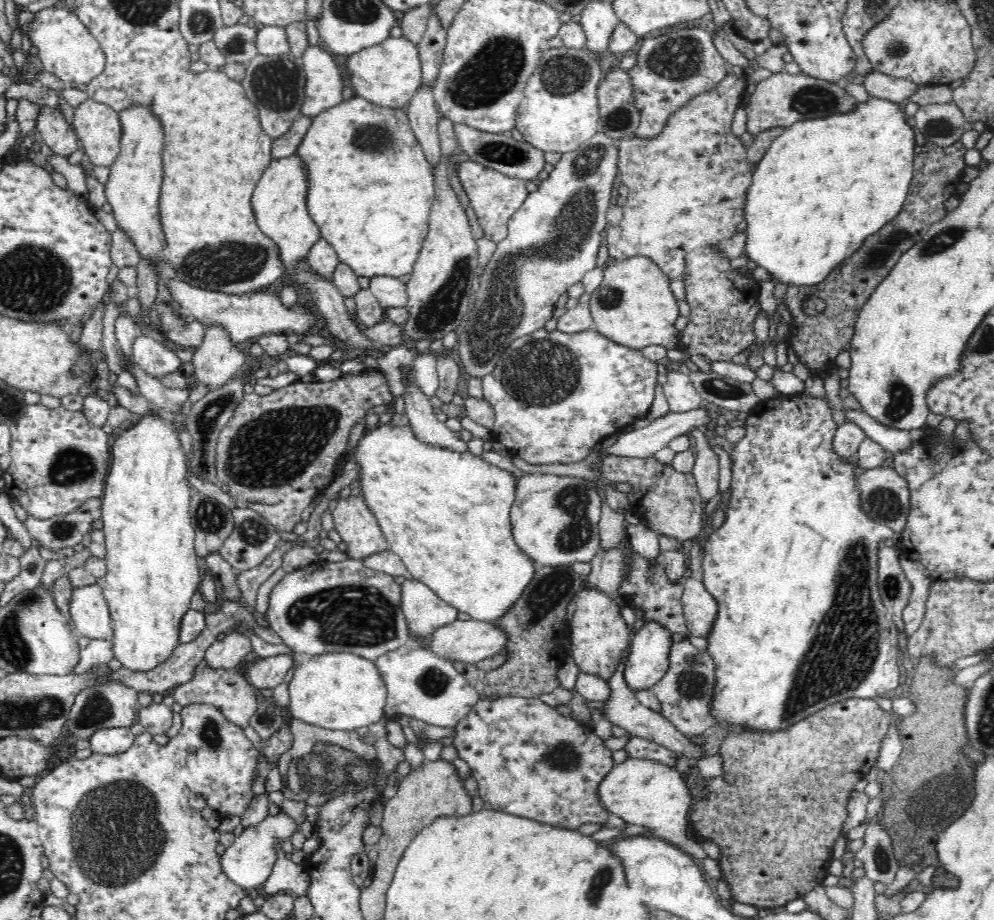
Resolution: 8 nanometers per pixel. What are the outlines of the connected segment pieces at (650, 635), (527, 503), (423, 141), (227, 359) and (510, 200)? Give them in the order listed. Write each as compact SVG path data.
M650 620L630 640L631 650L624 676L632 690L650 689L651 686L660 682L662 677L668 672L670 654L672 654L671 646L675 643L672 639L673 634L674 632L668 630L663 624Z
M521 474L517 480L515 499L511 506L513 540L517 546L542 566L573 565L574 562L590 562L600 552L600 522L604 514L606 498L598 480L586 480L577 476L556 476L554 474Z
M434 81L422 84L404 108L409 124L432 167L443 160L437 129L441 117L440 112L436 111L436 99L432 93L433 84Z
M208 327L191 364L197 383L208 386L211 392L228 386L246 367L248 356L230 341L228 331L222 327Z
M472 160L461 162L458 166L458 178L460 178L462 188L469 196L470 206L478 216L478 222L484 230L485 237L491 241L504 239L507 236L507 224L511 216L520 208L520 204L527 197L527 182L506 176L500 171L485 167Z

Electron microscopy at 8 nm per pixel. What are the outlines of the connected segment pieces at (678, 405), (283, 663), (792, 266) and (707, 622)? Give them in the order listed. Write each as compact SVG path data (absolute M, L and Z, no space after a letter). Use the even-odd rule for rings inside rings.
M669 371L666 374L668 382L664 385L666 401L670 411L674 413L692 412L700 410L703 399L692 383L692 379L680 371Z
M296 652L278 654L260 659L257 664L250 665L244 675L247 681L258 689L276 688L286 680L286 675L295 668Z
M870 96L866 102L857 102L852 111L838 112L824 118L816 118L807 121L798 121L791 127L781 129L778 135L762 157L760 162L754 165L752 186L747 189L745 196L743 220L746 220L746 252L750 260L768 272L772 272L774 280L786 282L786 284L820 284L828 274L836 267L838 262L848 258L856 248L862 246L862 242L878 232L896 212L900 212L904 204L904 196L908 194L908 184L912 180L912 168L915 165L916 135L913 127L908 122L904 102L892 102L883 98Z
M688 576L683 585L681 604L689 635L708 638L713 628L717 612L717 602L704 586L703 582Z

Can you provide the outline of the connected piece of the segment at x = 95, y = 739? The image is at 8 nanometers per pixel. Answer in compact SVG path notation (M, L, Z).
M128 727L97 730L90 738L92 752L98 755L112 756L127 751L133 744L136 735Z

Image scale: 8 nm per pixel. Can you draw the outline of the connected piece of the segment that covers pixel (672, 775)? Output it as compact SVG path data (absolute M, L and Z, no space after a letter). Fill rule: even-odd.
M648 758L627 759L625 762L618 763L613 767L612 771L600 784L598 794L602 801L601 806L608 808L612 814L624 818L630 824L650 828L650 832L656 838L662 838L690 854L698 862L700 869L703 870L705 867L703 861L710 857L700 844L689 840L684 832L684 825L687 825L687 812L692 810L693 796L691 796L691 790L687 786L684 773L679 772L674 765L660 764Z

